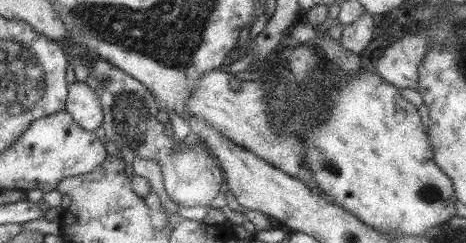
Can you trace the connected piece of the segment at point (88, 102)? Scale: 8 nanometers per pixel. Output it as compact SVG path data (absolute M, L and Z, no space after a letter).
M75 82L70 85L66 110L89 132L95 132L95 129L103 125L104 111L98 95L86 82Z

